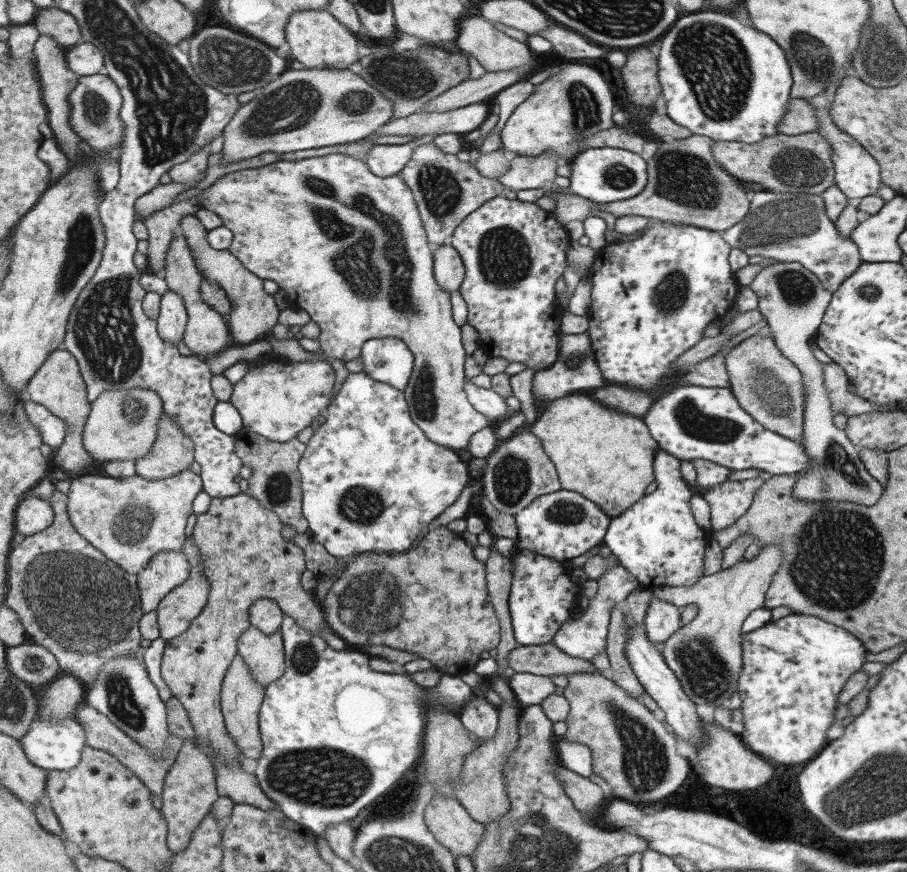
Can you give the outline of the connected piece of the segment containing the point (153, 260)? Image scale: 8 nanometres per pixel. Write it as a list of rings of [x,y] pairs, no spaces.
[[[200,192],[198,195],[173,203],[154,213],[153,216],[143,220],[142,224],[148,232],[145,271],[155,276],[160,276],[162,272],[167,247],[174,232],[179,231],[179,222],[183,216],[194,215],[206,231],[222,225],[221,219],[216,214],[200,206]]]

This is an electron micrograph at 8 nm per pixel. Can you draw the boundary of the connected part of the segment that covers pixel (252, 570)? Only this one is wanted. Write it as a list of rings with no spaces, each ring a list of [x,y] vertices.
[[[237,493],[225,498],[210,498],[208,509],[196,515],[195,524],[190,539],[197,547],[201,557],[202,572],[210,583],[205,606],[195,619],[189,623],[187,630],[175,638],[164,640],[162,659],[160,660],[160,677],[165,681],[171,695],[183,705],[196,734],[199,746],[209,747],[216,758],[222,763],[237,761],[240,750],[224,727],[224,720],[220,711],[219,690],[226,668],[237,654],[237,639],[245,632],[248,620],[248,608],[260,598],[274,600],[283,615],[291,617],[299,626],[311,634],[319,635],[319,630],[329,626],[324,620],[320,605],[315,603],[312,592],[301,589],[299,577],[306,569],[303,552],[297,548],[292,540],[281,537],[281,524],[278,516],[260,506],[258,500],[247,493]]]

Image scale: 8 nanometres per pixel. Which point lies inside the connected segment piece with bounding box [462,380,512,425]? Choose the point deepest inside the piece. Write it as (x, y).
(485, 401)

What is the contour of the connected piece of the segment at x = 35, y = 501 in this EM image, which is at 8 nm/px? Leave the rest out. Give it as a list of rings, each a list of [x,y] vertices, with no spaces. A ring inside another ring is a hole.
[[[29,490],[18,502],[14,512],[14,530],[23,536],[31,536],[47,528],[53,520],[53,511],[47,499]]]

